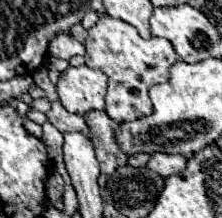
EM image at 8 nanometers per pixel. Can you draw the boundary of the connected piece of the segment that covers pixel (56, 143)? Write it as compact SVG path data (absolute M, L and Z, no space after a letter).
M49 121L43 123L43 143L45 143L45 147L47 147L47 155L49 155L49 159L53 161L55 171L61 173L61 175L65 177L67 171L65 171L63 151L61 151L61 147L63 147L63 135L61 135Z

